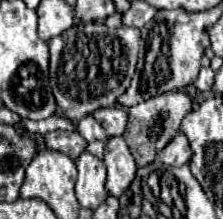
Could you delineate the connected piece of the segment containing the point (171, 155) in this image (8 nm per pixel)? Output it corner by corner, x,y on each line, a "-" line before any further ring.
177,133
177,137
159,153
159,159
169,167
181,167
189,163
191,157
193,157
193,151
183,133

